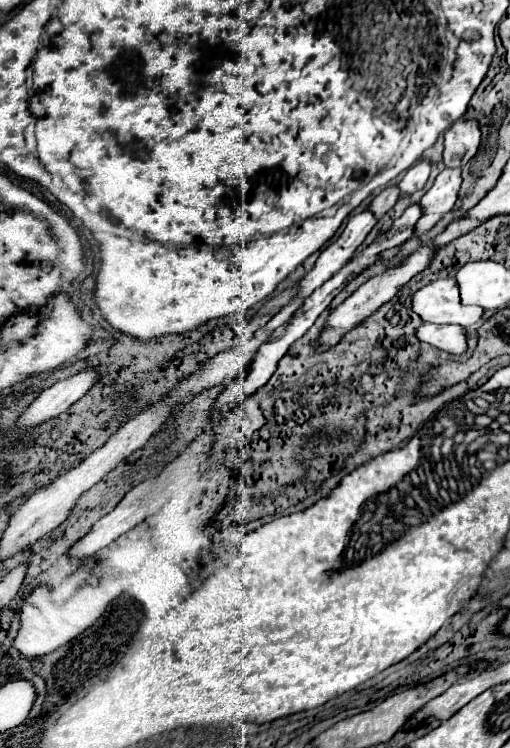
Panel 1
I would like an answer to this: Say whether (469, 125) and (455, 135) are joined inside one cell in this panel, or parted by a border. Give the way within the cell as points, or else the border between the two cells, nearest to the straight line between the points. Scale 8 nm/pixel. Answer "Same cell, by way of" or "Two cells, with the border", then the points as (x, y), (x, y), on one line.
Same cell, by way of (462, 129)

